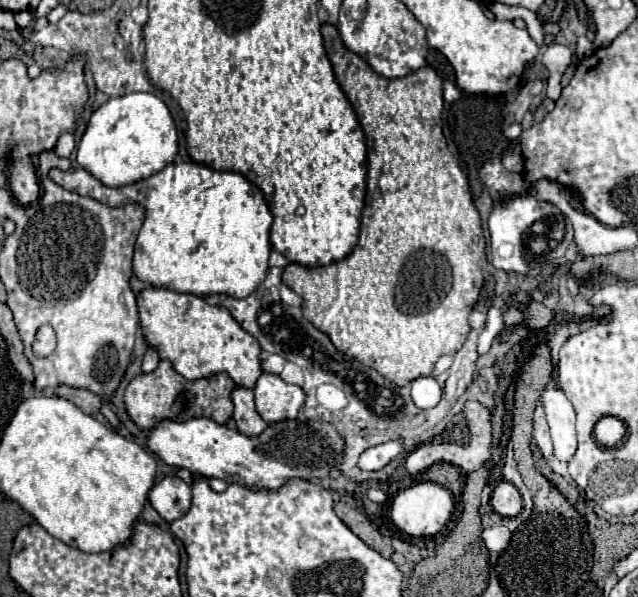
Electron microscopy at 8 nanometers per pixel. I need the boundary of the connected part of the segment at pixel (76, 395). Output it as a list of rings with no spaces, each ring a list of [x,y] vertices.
[[[59,385],[55,387],[55,393],[71,403],[75,403],[81,411],[93,415],[99,411],[99,405],[101,405],[101,397],[87,391],[87,389],[77,389],[77,387],[69,387],[69,385]]]

